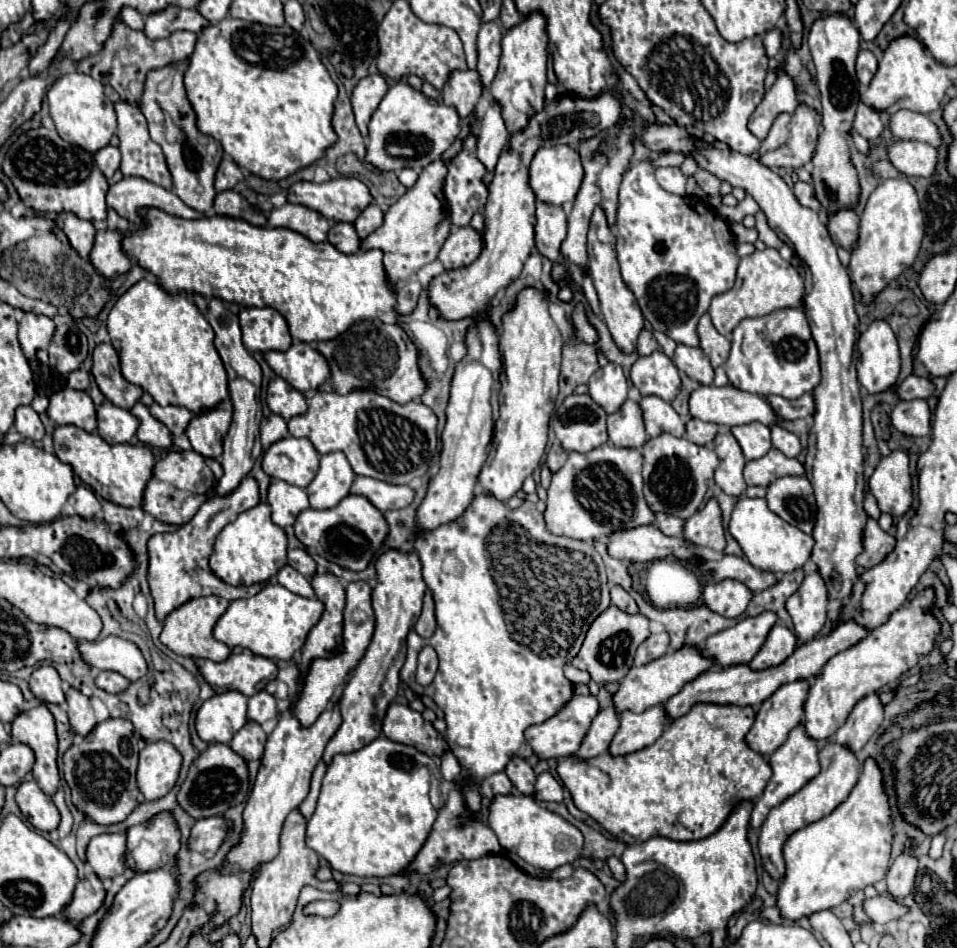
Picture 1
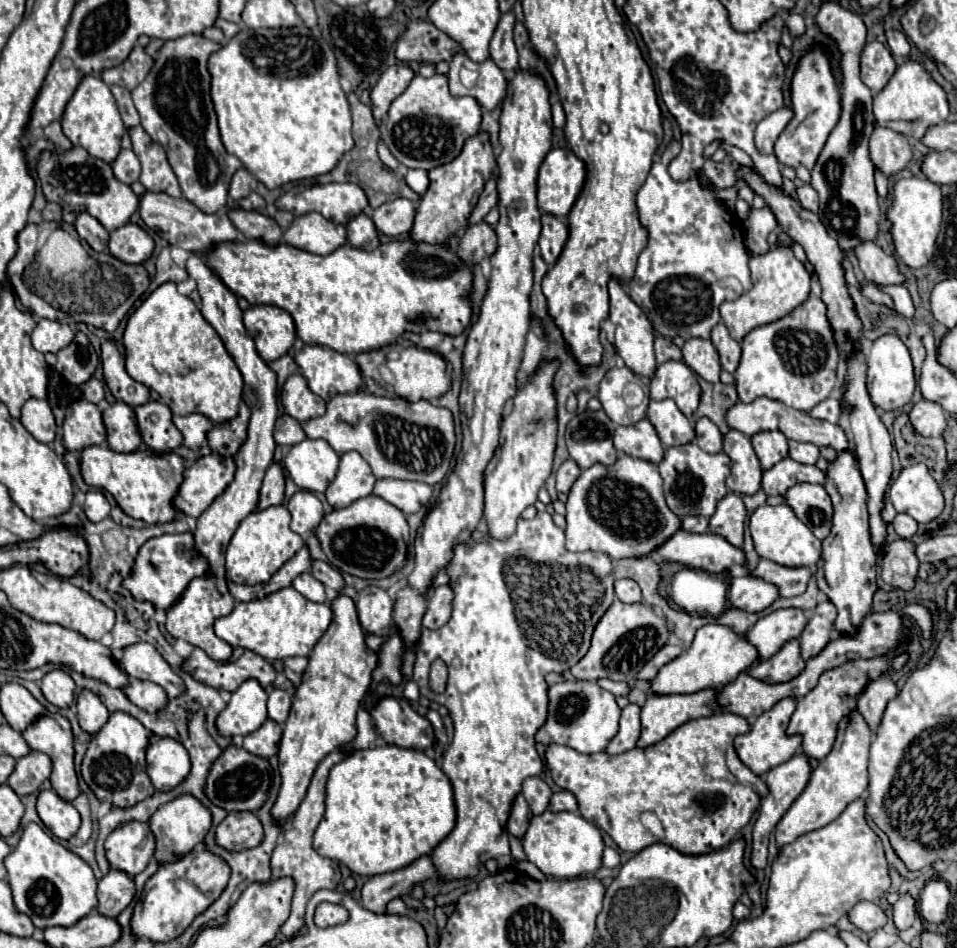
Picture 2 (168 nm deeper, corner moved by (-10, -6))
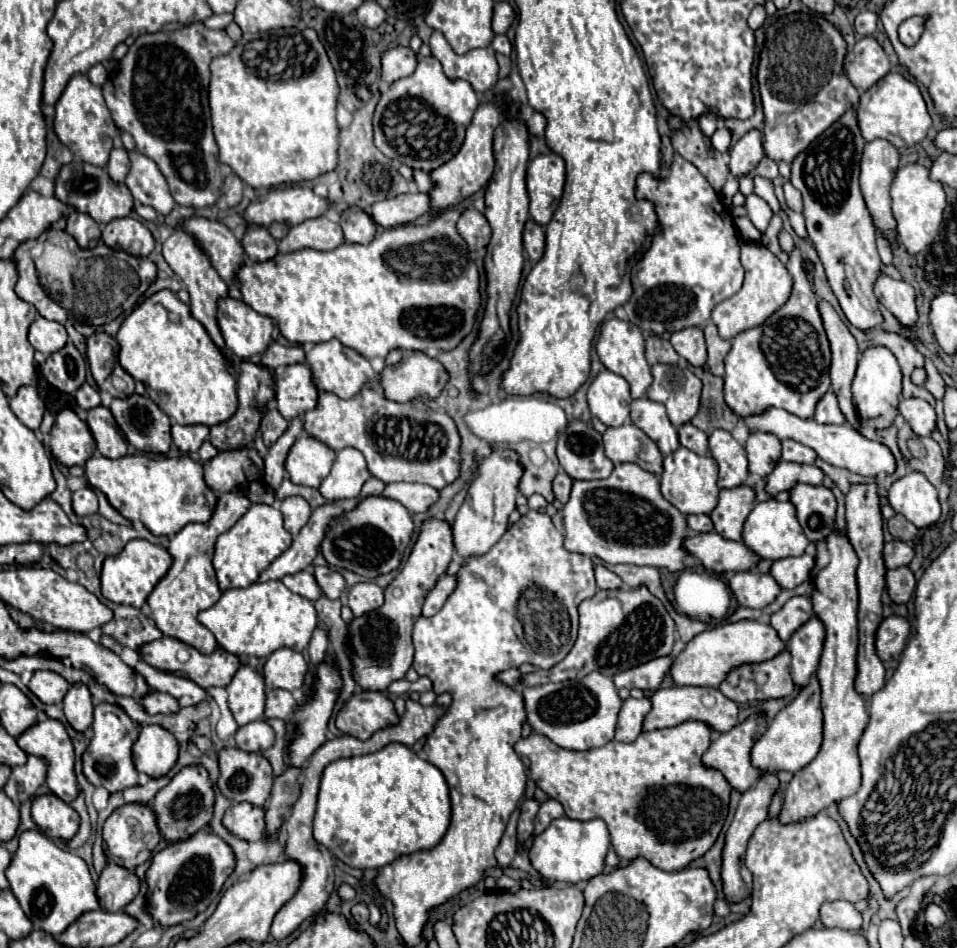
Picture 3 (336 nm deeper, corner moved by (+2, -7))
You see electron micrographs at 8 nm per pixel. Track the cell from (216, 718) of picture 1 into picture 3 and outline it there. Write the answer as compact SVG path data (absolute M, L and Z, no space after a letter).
M240 666L232 682L226 686L226 692L228 692L230 710L238 726L264 718L266 684L264 676L256 668Z

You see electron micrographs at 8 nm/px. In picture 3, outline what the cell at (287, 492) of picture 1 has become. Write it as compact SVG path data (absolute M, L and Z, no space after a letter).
M302 496L284 498L280 504L280 512L284 514L284 528L292 536L296 536L310 518L310 506Z

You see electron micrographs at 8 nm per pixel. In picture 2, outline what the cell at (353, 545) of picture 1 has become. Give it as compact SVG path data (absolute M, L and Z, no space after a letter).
M376 495L358 499L344 509L334 509L326 513L314 533L328 557L328 563L342 573L350 573L360 579L390 577L406 561L406 515Z

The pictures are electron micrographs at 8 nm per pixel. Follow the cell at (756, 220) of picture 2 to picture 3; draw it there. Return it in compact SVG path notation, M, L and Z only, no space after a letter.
M756 194L746 196L746 210L748 210L748 218L752 220L752 224L764 234L768 228L768 222L772 218L772 210L768 208L768 204L764 204L764 200Z

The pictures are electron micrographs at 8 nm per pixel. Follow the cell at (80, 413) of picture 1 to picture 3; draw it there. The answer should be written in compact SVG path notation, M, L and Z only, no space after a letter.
M62 410L50 430L50 450L64 466L84 466L96 454L96 442L76 412Z

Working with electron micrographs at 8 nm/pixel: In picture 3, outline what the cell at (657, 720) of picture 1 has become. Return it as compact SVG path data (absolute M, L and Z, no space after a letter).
M674 686L662 688L652 698L652 712L644 720L644 730L658 730L658 728L674 728L682 722L696 720L706 724L710 730L722 734L728 732L738 724L738 704L728 700L716 688L696 688L696 686Z

